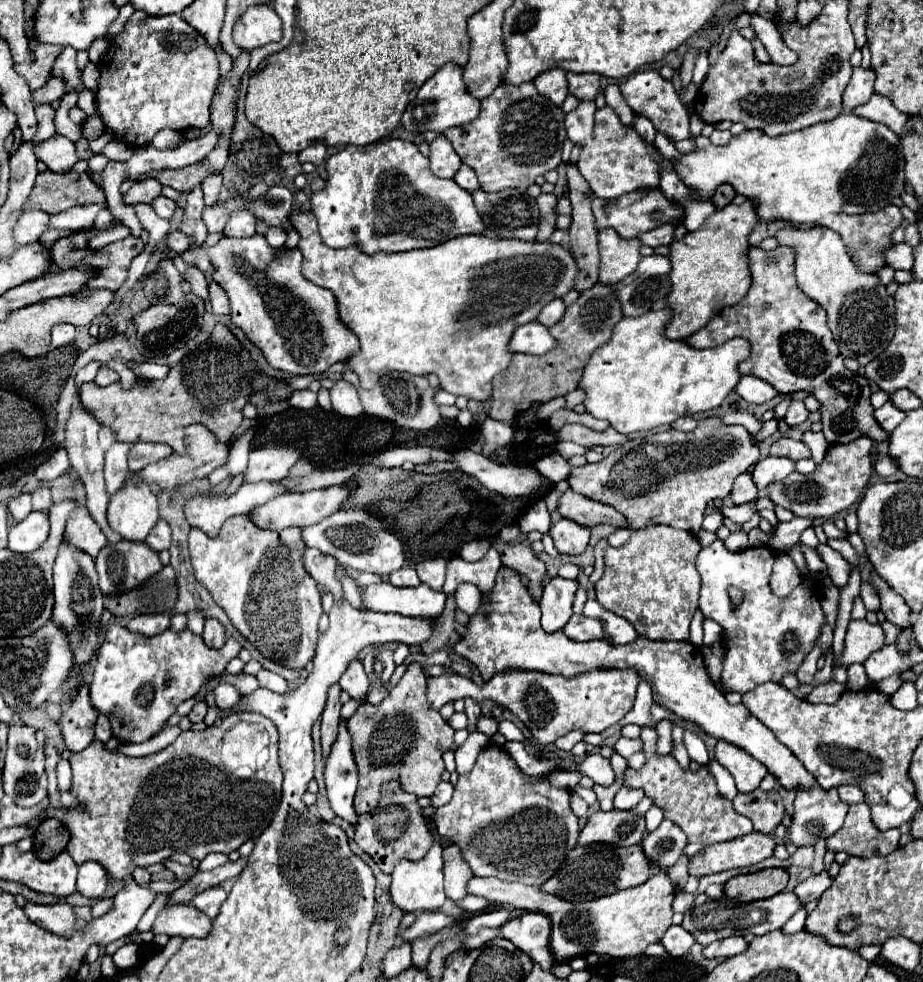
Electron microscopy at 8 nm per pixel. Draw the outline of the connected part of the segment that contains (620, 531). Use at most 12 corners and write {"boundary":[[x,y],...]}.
{"boundary":[[616,528],[608,542],[622,546],[630,538],[628,528]]}

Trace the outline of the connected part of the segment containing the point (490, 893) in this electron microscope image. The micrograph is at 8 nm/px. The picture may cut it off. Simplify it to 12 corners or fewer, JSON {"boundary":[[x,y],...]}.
{"boundary":[[666,872],[590,902],[472,876],[468,894],[542,912],[558,962],[632,958],[672,926]]}

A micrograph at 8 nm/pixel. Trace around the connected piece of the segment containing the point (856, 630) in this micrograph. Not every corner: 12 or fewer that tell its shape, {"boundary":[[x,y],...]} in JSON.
{"boundary":[[850,620],[838,666],[862,664],[884,646],[884,630]]}

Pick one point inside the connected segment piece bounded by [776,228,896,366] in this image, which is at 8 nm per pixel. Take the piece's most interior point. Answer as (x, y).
(860, 312)

